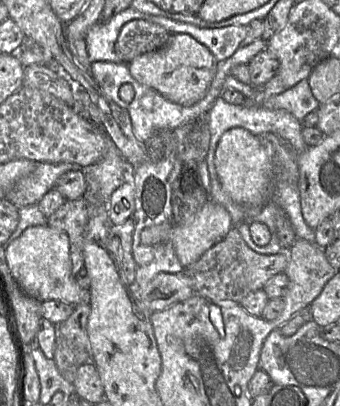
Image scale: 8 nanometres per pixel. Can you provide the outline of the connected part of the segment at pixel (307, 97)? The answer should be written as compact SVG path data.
M306 78L292 88L265 99L261 105L268 109L284 109L302 121L307 114L317 109L320 103L313 96Z

